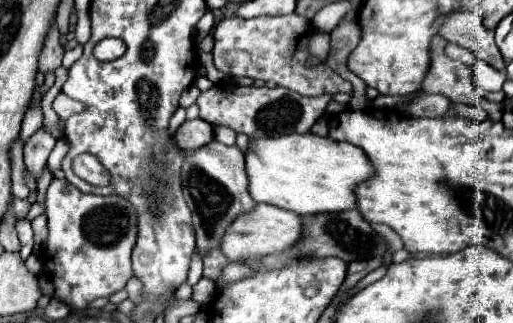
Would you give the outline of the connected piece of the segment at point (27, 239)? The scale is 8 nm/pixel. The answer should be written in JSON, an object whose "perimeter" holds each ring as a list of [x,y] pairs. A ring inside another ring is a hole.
{"perimeter":[[[16,220],[16,232],[18,232],[18,238],[20,238],[20,244],[22,244],[22,250],[20,250],[20,256],[22,260],[26,260],[30,254],[32,254],[32,246],[34,246],[34,240],[32,240],[32,226],[28,220]]]}

